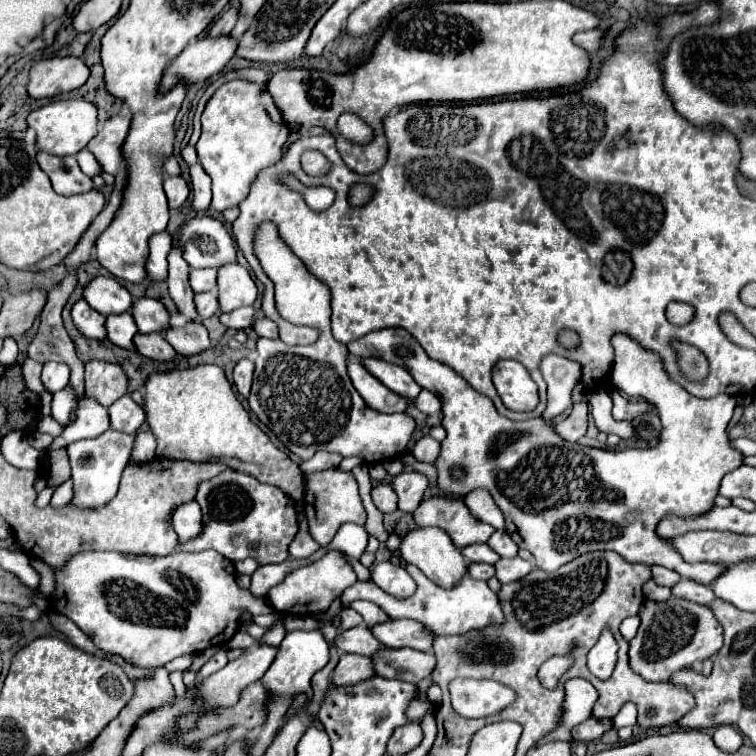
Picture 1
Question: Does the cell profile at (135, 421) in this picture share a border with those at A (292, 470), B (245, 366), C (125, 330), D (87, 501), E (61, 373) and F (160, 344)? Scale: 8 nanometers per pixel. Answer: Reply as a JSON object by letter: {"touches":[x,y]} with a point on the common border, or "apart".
{"A":{"touches":[144,413]},"B":"apart","C":"apart","D":{"touches":[121,431]},"E":"apart","F":"apart"}

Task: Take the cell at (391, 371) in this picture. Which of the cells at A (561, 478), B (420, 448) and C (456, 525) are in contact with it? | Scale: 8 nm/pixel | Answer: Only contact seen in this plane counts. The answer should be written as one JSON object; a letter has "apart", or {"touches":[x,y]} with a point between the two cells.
{"A":{"touches":[398,365]},"B":"apart","C":"apart"}

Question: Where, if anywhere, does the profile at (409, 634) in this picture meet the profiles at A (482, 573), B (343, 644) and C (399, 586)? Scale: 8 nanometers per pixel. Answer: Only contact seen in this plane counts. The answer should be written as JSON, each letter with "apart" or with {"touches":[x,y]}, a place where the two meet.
{"A":"apart","B":{"touches":[374,636]},"C":"apart"}

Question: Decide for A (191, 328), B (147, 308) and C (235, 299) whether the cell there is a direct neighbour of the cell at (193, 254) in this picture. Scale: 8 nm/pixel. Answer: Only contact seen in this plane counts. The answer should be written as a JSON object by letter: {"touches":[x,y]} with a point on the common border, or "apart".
{"A":"apart","B":"apart","C":{"touches":[226,264]}}

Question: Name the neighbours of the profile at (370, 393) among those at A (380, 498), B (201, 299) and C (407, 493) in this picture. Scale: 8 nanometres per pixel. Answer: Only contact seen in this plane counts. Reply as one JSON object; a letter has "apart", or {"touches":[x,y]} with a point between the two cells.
{"A":"apart","B":"apart","C":"apart"}

